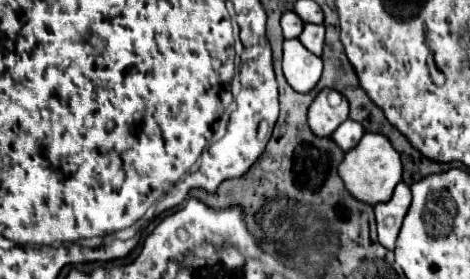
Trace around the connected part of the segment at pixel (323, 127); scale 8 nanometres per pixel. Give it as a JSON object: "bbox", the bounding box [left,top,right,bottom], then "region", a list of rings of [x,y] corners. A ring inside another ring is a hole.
{"bbox":[309,89,349,136],"region":[[[323,89],[309,108],[309,126],[315,136],[331,136],[335,128],[349,118],[349,102],[343,96],[338,105],[328,102],[328,94],[333,89]]]}

